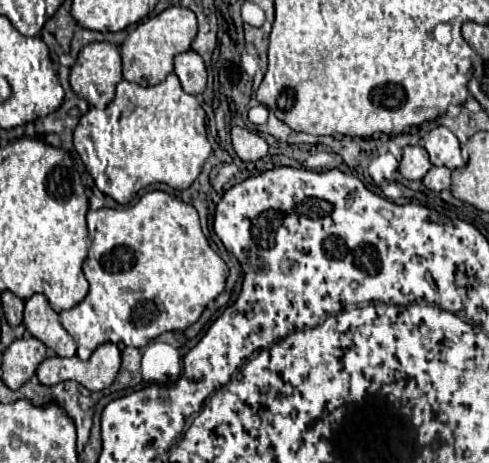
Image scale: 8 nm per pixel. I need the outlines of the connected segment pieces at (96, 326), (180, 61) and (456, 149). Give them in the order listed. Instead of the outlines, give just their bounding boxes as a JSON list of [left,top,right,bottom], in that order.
[[59,191,229,361],[175,51,207,95],[421,127,465,169]]

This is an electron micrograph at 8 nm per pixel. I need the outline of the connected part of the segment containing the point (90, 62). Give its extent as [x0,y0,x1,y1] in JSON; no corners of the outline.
[69,43,121,109]

